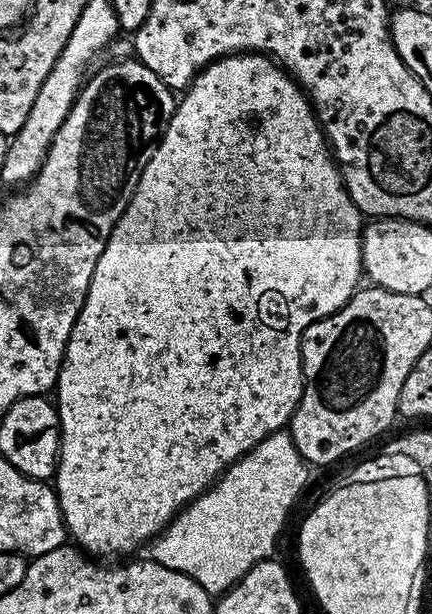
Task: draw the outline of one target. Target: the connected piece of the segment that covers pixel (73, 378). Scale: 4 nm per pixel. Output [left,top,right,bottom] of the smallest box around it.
[53,53,364,557]

